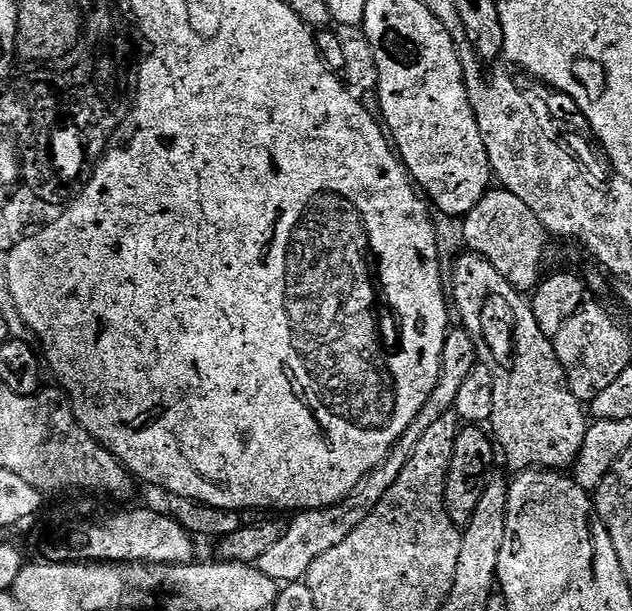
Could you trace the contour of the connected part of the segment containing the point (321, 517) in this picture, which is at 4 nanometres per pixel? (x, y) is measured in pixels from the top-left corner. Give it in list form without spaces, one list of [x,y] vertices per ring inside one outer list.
[[[454,327],[447,332],[438,382],[420,415],[412,419],[408,431],[404,431],[404,435],[394,444],[390,454],[382,460],[382,464],[372,470],[344,500],[338,501],[335,505],[325,505],[322,509],[304,509],[295,512],[294,519],[286,525],[284,535],[280,535],[278,542],[268,551],[264,551],[264,555],[260,555],[256,563],[258,569],[264,571],[264,575],[276,579],[279,583],[305,579],[312,563],[316,563],[320,555],[325,555],[326,552],[332,551],[332,547],[344,543],[344,539],[348,539],[348,535],[352,535],[352,531],[356,531],[356,527],[360,527],[360,523],[364,523],[364,519],[368,519],[368,515],[376,511],[380,499],[384,499],[384,495],[388,495],[388,491],[392,488],[392,483],[400,479],[400,471],[404,471],[408,459],[412,459],[412,451],[416,451],[416,443],[420,443],[424,431],[428,431],[428,427],[432,427],[432,423],[436,423],[440,415],[454,409],[456,399],[460,395],[460,387],[464,387],[464,379],[468,379],[468,375],[472,375],[472,371],[479,368],[480,345],[476,337],[474,342],[474,337],[475,334],[465,327]]]

